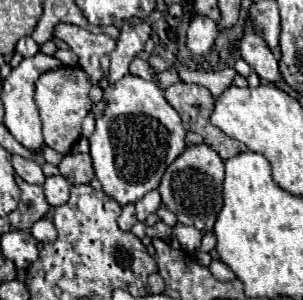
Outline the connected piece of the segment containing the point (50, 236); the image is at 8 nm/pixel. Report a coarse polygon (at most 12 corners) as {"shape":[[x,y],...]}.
{"shape":[[40,219],[32,227],[32,235],[40,243],[56,241],[56,227],[48,219]]}

